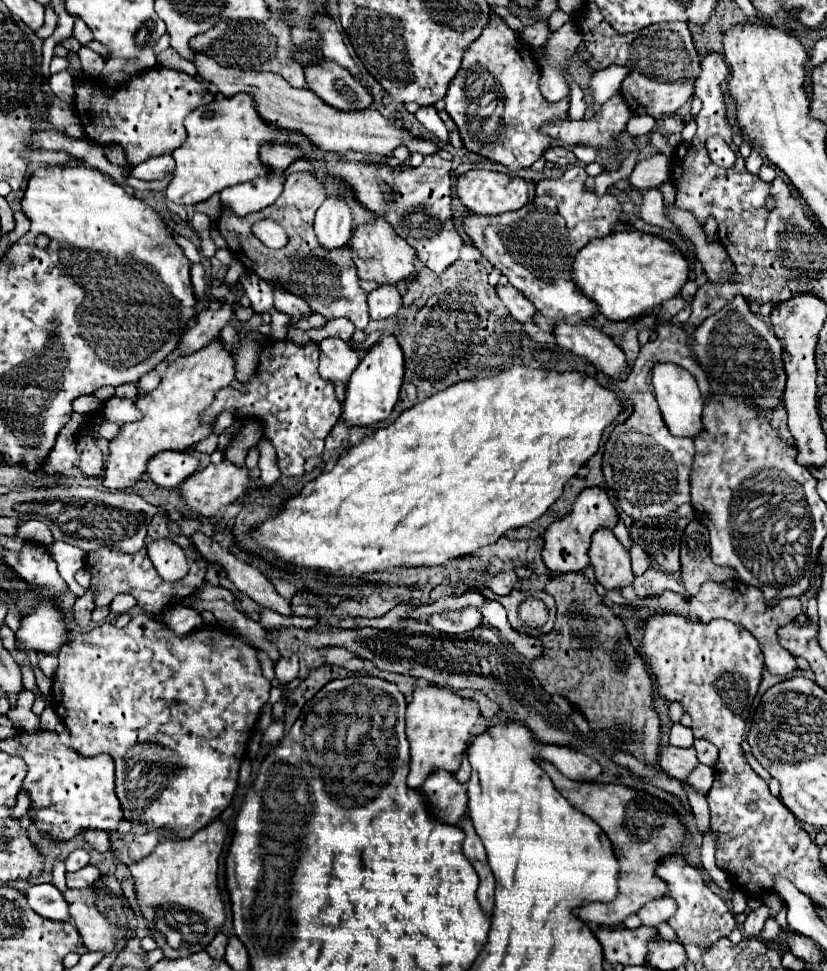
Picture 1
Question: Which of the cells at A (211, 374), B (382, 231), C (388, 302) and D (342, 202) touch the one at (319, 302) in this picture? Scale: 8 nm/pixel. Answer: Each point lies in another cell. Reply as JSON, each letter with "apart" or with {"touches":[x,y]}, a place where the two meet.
{"A":"apart","B":{"touches":[354,263]},"C":{"touches":[368,306]},"D":{"touches":[315,232]}}

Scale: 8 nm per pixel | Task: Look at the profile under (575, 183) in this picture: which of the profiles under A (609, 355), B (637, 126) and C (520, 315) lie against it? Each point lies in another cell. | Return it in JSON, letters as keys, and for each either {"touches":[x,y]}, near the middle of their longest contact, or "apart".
{"A":{"touches":[572,324]},"B":"apart","C":{"touches":[524,296]}}

